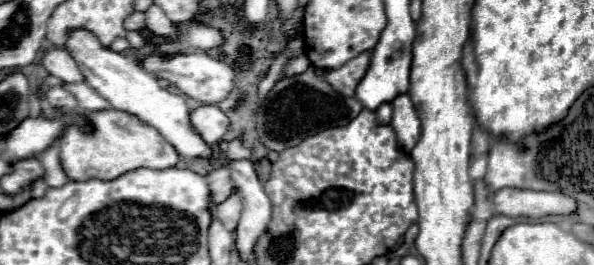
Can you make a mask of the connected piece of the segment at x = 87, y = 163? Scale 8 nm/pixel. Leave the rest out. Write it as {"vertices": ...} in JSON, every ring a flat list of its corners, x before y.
{"vertices":[[120,109,90,111,90,121,94,121,94,129,90,133,82,133,82,129,66,129,60,137,62,167,72,181,108,181,132,169,168,169,178,163,176,149,154,127,138,121,138,117,130,117,130,113,122,113]]}

